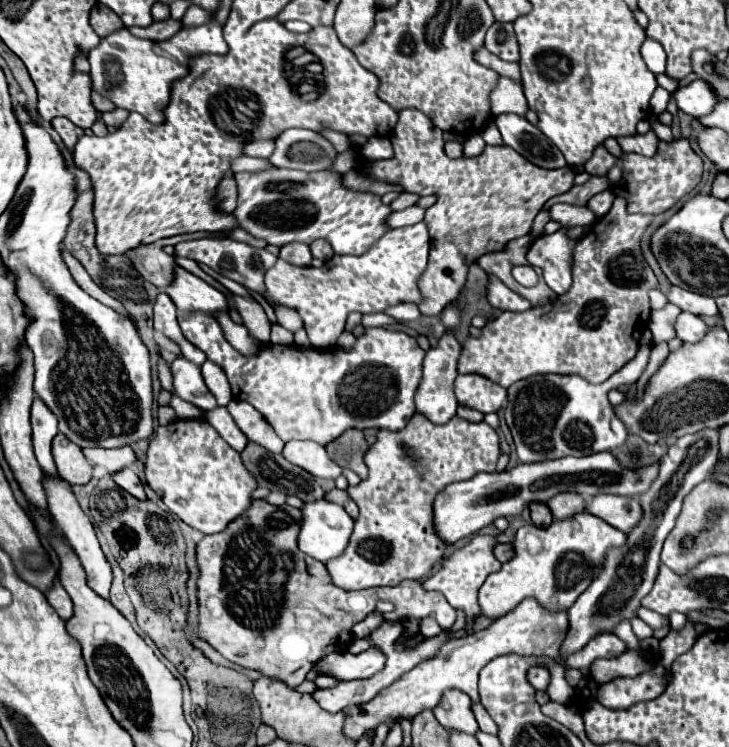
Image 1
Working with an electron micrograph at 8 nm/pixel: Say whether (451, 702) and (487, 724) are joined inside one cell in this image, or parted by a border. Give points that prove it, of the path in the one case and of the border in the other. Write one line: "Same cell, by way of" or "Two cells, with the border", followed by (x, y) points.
Two cells, with the border (473, 703), (472, 709), (474, 710), (476, 721), (480, 726), (480, 731)

